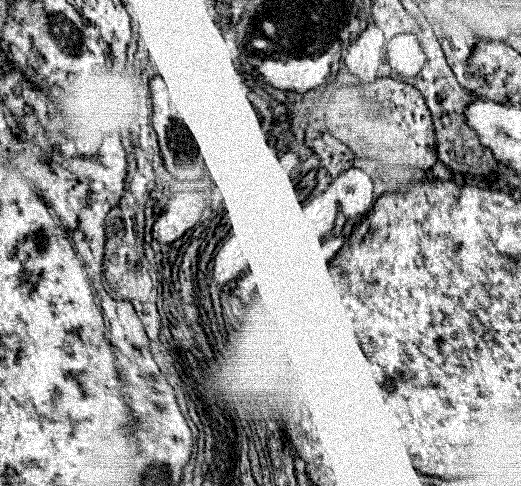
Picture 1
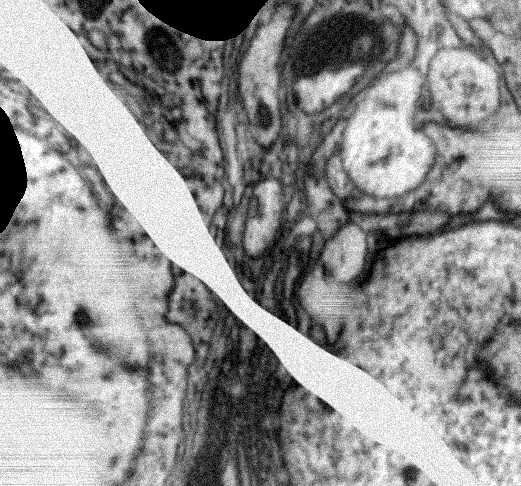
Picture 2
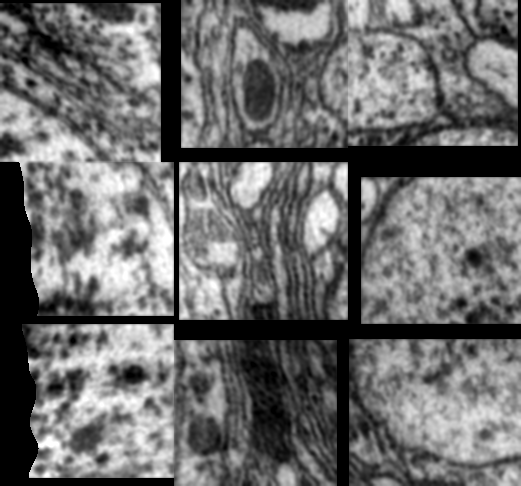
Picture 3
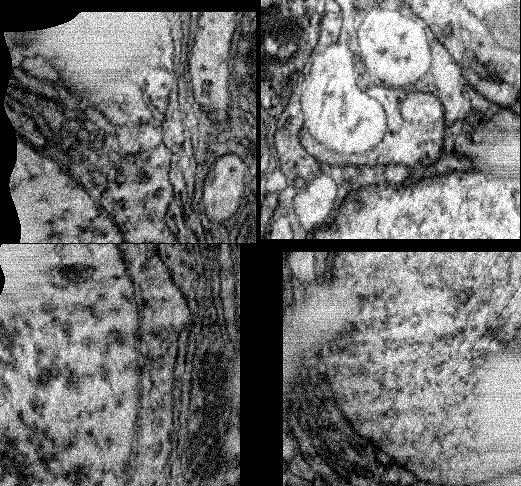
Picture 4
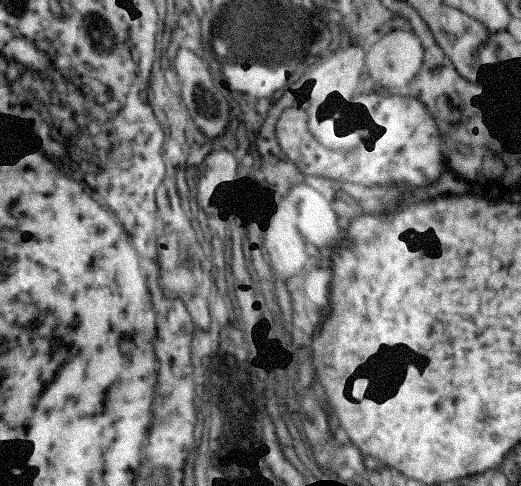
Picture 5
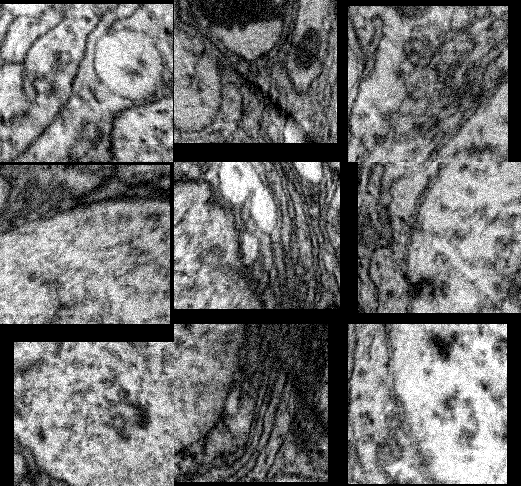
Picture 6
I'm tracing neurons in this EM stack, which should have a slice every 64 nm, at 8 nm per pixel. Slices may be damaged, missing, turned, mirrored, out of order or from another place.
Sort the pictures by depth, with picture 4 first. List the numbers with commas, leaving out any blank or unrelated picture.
4, 2, 6, 5, 1, 3

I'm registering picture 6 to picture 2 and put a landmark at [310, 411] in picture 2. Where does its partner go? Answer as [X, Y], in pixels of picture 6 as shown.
[208, 330]

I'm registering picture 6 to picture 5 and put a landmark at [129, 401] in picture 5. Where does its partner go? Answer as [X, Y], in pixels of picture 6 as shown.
[416, 352]

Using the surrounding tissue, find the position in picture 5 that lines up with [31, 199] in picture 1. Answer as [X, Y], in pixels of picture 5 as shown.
[83, 201]

